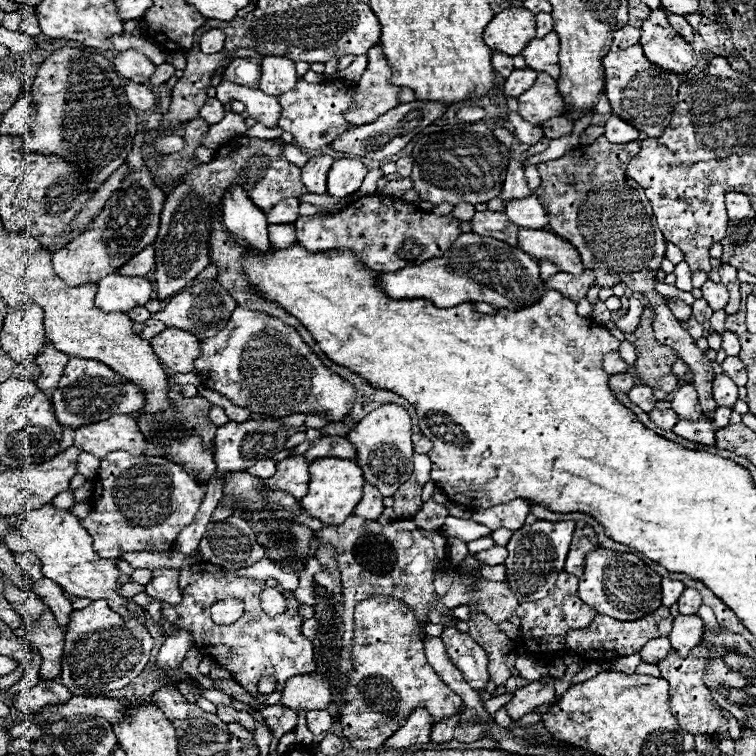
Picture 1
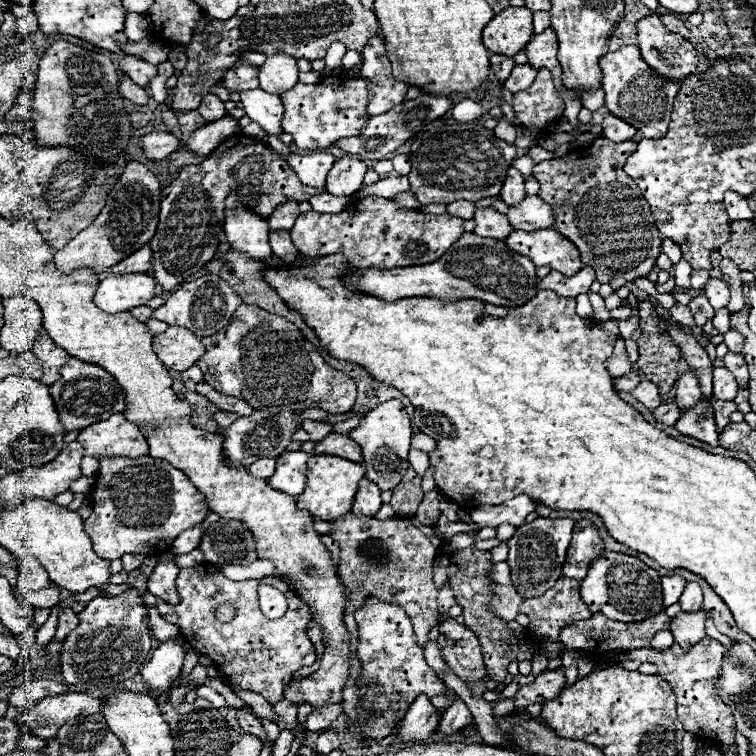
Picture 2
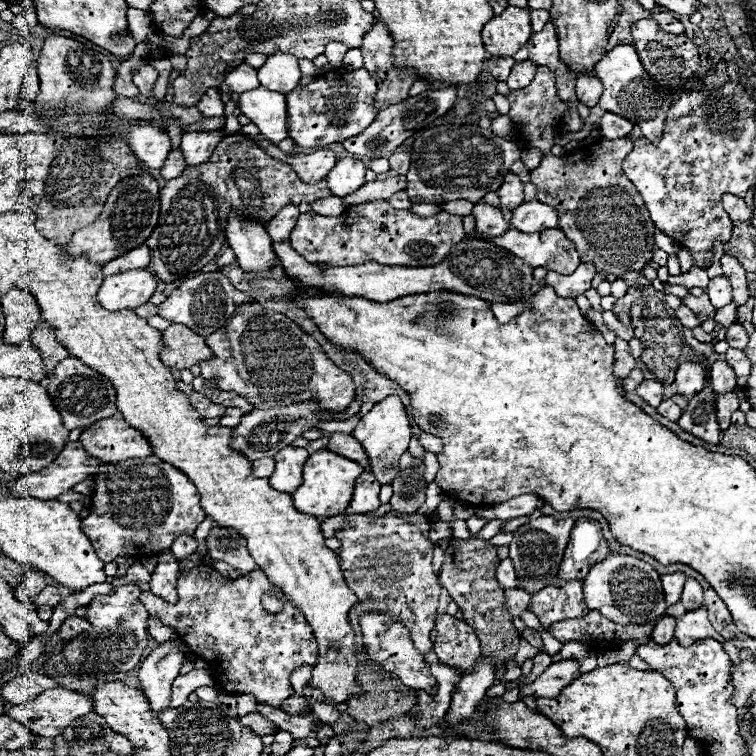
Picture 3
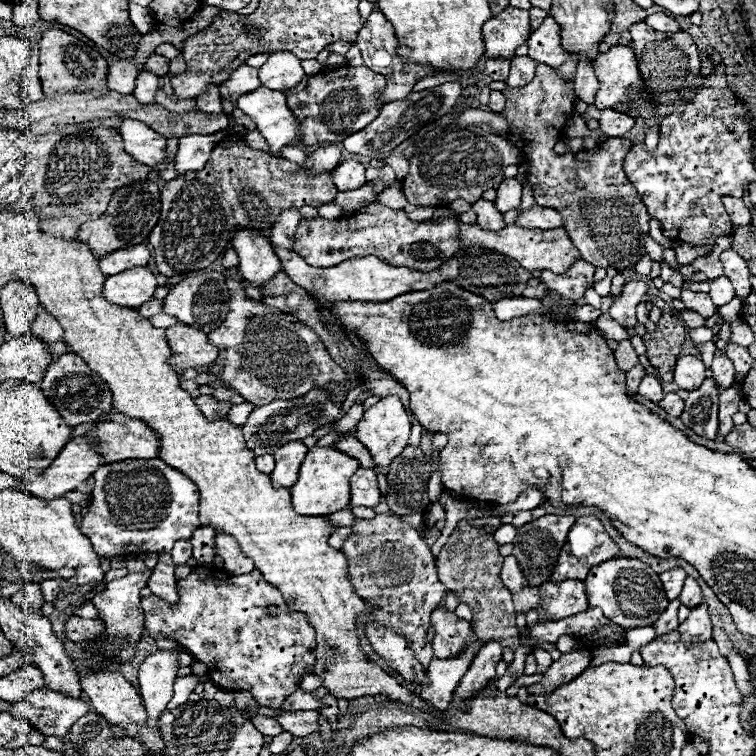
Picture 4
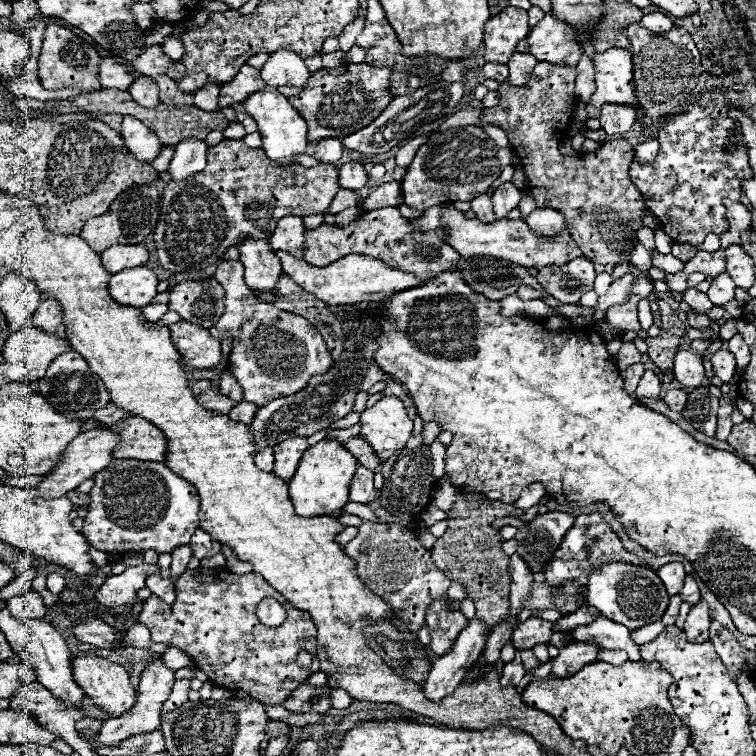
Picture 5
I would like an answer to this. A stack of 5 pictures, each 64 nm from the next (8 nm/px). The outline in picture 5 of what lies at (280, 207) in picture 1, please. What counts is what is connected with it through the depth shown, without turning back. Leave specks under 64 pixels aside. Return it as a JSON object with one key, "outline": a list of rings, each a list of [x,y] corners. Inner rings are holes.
{"outline":[[[284,216],[276,230],[274,236],[270,238],[272,250],[284,250],[290,256],[302,260],[304,258],[304,224],[300,216]]]}

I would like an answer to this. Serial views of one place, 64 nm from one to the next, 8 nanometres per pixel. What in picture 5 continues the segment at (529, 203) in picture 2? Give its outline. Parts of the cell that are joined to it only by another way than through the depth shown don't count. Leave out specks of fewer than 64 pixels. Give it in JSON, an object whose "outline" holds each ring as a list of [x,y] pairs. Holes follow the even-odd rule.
{"outline":[[[536,208],[524,220],[526,220],[526,224],[530,226],[530,230],[534,234],[544,236],[544,238],[554,238],[554,236],[558,236],[566,228],[564,214],[554,210],[554,208]]]}

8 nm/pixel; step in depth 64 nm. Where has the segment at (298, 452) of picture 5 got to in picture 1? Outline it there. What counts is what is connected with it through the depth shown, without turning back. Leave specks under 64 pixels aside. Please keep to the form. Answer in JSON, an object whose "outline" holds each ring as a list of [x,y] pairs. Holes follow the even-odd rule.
{"outline":[[[302,454],[288,456],[276,464],[276,474],[264,482],[270,490],[282,490],[294,498],[306,496],[308,490],[308,462]]]}

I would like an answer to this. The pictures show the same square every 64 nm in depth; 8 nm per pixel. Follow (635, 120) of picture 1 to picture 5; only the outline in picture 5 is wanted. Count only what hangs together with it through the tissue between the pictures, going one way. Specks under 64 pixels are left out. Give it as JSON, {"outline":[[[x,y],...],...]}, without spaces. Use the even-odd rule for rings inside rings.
{"outline":[[[610,48],[592,56],[596,68],[596,92],[590,98],[594,108],[602,104],[630,104],[634,102],[632,90],[632,54],[624,48]],[[650,138],[650,140],[642,142],[640,146],[636,146],[634,160],[642,162],[642,164],[648,164],[656,158],[656,154],[658,154],[658,142],[656,142],[656,138]]]}

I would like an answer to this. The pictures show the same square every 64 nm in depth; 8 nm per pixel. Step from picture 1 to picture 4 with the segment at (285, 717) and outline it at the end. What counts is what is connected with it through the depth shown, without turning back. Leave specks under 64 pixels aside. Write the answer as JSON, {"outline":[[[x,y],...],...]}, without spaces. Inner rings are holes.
{"outline":[[[298,688],[294,694],[290,694],[286,698],[286,702],[282,704],[282,710],[322,710],[324,700],[316,698],[312,692],[306,692],[302,688]]]}

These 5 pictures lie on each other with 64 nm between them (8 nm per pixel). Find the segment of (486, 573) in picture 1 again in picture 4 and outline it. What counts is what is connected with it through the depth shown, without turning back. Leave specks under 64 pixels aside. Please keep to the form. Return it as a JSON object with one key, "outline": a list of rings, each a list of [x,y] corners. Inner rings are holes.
{"outline":[[[506,556],[500,576],[502,576],[502,582],[510,588],[512,594],[518,594],[526,586],[526,578],[524,578],[524,574],[518,566],[518,560],[514,556]]]}

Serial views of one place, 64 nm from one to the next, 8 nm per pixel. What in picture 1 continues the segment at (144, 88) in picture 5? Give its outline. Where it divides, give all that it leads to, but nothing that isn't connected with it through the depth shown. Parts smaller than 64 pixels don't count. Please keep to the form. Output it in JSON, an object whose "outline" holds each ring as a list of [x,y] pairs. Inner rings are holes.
{"outline":[[[124,50],[124,52],[116,54],[114,68],[120,76],[124,76],[132,82],[138,82],[138,84],[144,84],[156,70],[156,66],[136,50]]]}

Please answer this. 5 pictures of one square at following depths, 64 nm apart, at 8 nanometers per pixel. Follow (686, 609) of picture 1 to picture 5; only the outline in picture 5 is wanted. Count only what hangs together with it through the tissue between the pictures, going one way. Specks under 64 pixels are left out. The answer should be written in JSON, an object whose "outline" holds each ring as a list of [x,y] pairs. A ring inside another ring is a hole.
{"outline":[[[686,576],[684,588],[682,588],[680,596],[682,596],[682,600],[688,602],[688,604],[696,604],[696,602],[702,598],[702,596],[700,596],[700,590],[698,590],[698,584],[696,584],[696,580],[694,580],[692,576]]]}

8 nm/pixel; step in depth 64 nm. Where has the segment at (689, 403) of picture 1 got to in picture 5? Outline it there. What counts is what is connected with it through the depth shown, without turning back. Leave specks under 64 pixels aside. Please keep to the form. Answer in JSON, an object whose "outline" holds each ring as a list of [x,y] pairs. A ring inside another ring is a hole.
{"outline":[[[678,350],[674,358],[674,378],[688,388],[696,388],[704,380],[702,358],[690,350]]]}

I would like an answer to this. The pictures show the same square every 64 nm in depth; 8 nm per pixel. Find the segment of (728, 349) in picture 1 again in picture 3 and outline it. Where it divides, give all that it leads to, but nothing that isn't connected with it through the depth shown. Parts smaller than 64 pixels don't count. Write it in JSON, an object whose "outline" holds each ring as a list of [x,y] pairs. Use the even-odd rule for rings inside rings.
{"outline":[[[734,322],[734,324],[728,328],[728,332],[726,332],[726,340],[728,340],[728,344],[730,344],[732,348],[744,350],[750,338],[748,338],[748,332],[742,328],[742,324],[736,324],[736,322]]]}

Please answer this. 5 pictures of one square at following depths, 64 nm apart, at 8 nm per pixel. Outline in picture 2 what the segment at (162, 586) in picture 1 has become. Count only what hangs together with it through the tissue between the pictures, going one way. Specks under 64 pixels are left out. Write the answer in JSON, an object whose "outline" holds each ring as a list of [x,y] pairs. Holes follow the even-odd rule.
{"outline":[[[168,550],[156,564],[154,572],[150,574],[148,580],[148,592],[162,598],[168,604],[178,604],[180,598],[176,594],[176,576],[180,572],[180,568],[174,564],[172,560],[172,552]]]}

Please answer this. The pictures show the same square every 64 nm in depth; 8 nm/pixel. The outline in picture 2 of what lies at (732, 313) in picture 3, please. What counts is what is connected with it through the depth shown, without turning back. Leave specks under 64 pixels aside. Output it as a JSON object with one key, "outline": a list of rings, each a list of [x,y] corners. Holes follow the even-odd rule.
{"outline":[[[728,308],[716,310],[716,316],[712,318],[712,324],[720,334],[724,334],[730,328],[730,310]]]}

